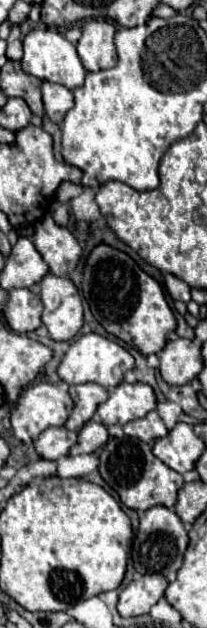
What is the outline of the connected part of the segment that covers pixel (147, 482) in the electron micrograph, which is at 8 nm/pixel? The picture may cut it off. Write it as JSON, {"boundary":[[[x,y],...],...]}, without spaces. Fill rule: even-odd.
{"boundary":[[[108,439],[108,443],[100,451],[100,467],[98,467],[102,479],[118,493],[120,501],[136,511],[146,511],[156,505],[164,505],[168,509],[174,509],[176,495],[184,485],[184,479],[180,473],[168,469],[158,457],[154,457],[152,447],[140,439]]]}

